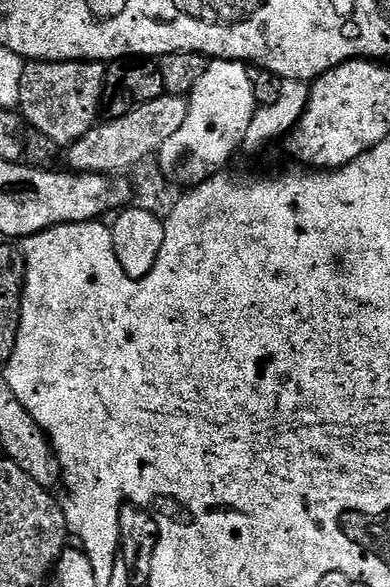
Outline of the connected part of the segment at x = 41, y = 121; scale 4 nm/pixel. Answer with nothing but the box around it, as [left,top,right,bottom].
[20,61,107,145]

